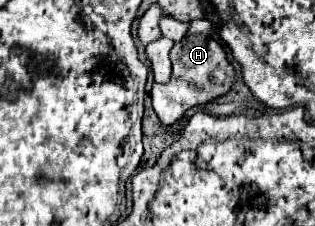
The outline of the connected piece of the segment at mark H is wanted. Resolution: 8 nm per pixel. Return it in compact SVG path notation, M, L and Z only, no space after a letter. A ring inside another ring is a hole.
M192 20L190 22L190 30L186 32L184 40L180 40L178 44L174 44L170 58L172 58L172 78L168 84L158 84L154 82L152 86L152 106L160 118L162 124L174 124L180 116L184 116L186 110L194 108L194 106L202 106L208 102L214 102L216 98L228 94L236 82L236 70L228 60L228 54L224 50L224 46L218 40L216 34L216 24L212 24L210 20ZM216 68L222 68L228 78L222 86L216 86L212 82L212 72Z

